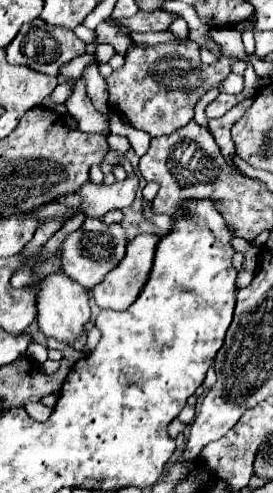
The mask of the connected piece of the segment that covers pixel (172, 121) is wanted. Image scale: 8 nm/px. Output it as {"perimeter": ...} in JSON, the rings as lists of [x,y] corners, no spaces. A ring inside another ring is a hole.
{"perimeter":[[[193,40],[165,46],[131,44],[125,66],[109,76],[109,104],[113,110],[125,114],[135,130],[143,130],[151,138],[173,134],[193,120],[195,104],[207,90],[219,86],[231,74],[229,64],[233,60],[219,58],[215,64],[205,66],[199,58],[199,44]]]}

